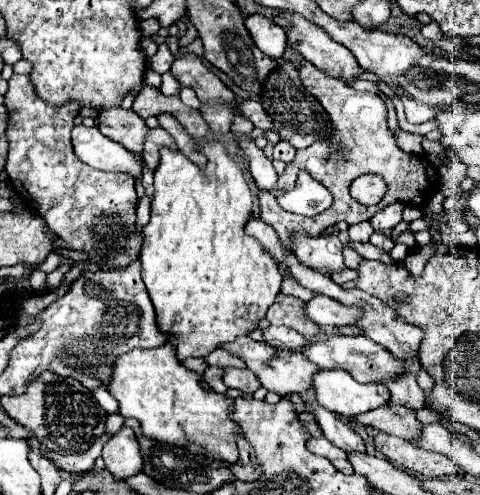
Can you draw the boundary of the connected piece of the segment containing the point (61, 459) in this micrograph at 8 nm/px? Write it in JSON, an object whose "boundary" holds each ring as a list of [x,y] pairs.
{"boundary":[[[30,434],[30,440],[38,442],[38,450],[40,450],[40,454],[46,456],[46,458],[50,458],[58,468],[62,468],[62,470],[66,470],[66,472],[86,472],[86,470],[92,468],[94,460],[100,456],[102,446],[104,446],[106,440],[108,440],[108,434],[100,436],[100,442],[92,444],[92,448],[88,448],[84,454],[70,454],[70,456],[60,456],[58,452],[48,452],[46,446],[40,444],[40,440],[36,440],[34,434]]]}

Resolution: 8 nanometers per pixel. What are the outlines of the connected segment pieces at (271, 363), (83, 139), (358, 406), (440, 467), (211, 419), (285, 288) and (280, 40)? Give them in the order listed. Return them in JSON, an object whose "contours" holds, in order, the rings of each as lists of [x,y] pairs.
{"contours":[[[[238,336],[238,340],[234,340],[230,344],[220,344],[220,348],[224,348],[226,352],[242,358],[246,362],[246,366],[252,372],[256,372],[260,384],[266,390],[276,392],[280,396],[288,396],[292,392],[304,392],[304,390],[312,388],[312,374],[318,370],[300,352],[292,352],[292,350],[284,350],[284,348],[274,348],[274,346],[266,344],[266,342],[256,342],[256,340],[248,338],[248,336]]],[[[84,124],[74,126],[72,128],[72,146],[74,146],[74,154],[92,168],[106,170],[106,172],[108,170],[110,172],[128,172],[134,178],[142,176],[140,162],[132,156],[132,152],[128,152],[120,144],[102,136],[96,126],[92,128]]],[[[318,370],[314,392],[320,406],[342,416],[356,416],[390,402],[390,392],[378,382],[360,384],[346,370]]],[[[386,432],[376,434],[374,446],[394,466],[398,466],[398,468],[402,468],[406,472],[412,470],[418,476],[442,478],[442,476],[450,476],[450,474],[454,474],[458,470],[448,456],[442,456],[438,452],[422,450],[416,444],[408,442],[408,440],[386,434]]],[[[170,342],[160,348],[134,348],[118,356],[110,368],[110,380],[106,388],[120,402],[120,414],[124,418],[136,418],[146,438],[174,446],[188,446],[193,448],[190,451],[210,460],[238,460],[234,438],[240,434],[240,428],[236,422],[228,420],[228,414],[232,412],[232,400],[224,394],[204,390],[198,382],[198,374],[186,370],[178,362]]],[[[292,275],[284,277],[281,293],[300,298],[304,302],[308,302],[308,300],[311,300],[314,296],[318,295],[317,293],[300,286]]],[[[250,14],[244,20],[252,40],[256,42],[256,46],[268,54],[270,58],[280,58],[286,50],[286,32],[282,26],[274,24],[270,18],[262,16],[262,14]]]]}

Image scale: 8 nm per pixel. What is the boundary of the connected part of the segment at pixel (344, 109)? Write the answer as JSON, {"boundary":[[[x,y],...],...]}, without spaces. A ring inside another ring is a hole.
{"boundary":[[[304,62],[300,66],[300,80],[302,80],[304,88],[328,112],[328,116],[332,120],[332,136],[328,136],[326,140],[314,142],[312,146],[308,146],[304,150],[298,150],[296,158],[286,166],[284,174],[278,176],[278,188],[292,190],[294,184],[296,184],[298,172],[306,170],[314,180],[318,180],[326,190],[330,190],[330,194],[334,196],[334,202],[326,212],[320,212],[318,216],[308,218],[308,216],[282,210],[276,204],[272,192],[262,192],[260,190],[258,192],[260,217],[278,232],[278,238],[280,238],[282,246],[288,252],[292,252],[292,240],[298,234],[318,236],[328,226],[334,226],[340,220],[344,220],[348,224],[358,224],[358,222],[370,220],[376,212],[384,210],[386,206],[390,206],[394,202],[400,202],[400,204],[406,204],[406,206],[416,206],[416,208],[424,210],[428,200],[436,192],[442,190],[440,174],[430,164],[430,160],[426,156],[408,154],[396,144],[396,140],[394,140],[394,136],[388,128],[388,110],[386,110],[384,100],[378,94],[358,92],[358,90],[346,86],[342,80],[334,80],[332,76],[326,76],[318,68],[314,68],[310,62]],[[362,174],[378,174],[386,182],[388,190],[376,206],[364,206],[348,194],[350,182],[356,176],[362,176]]]}

